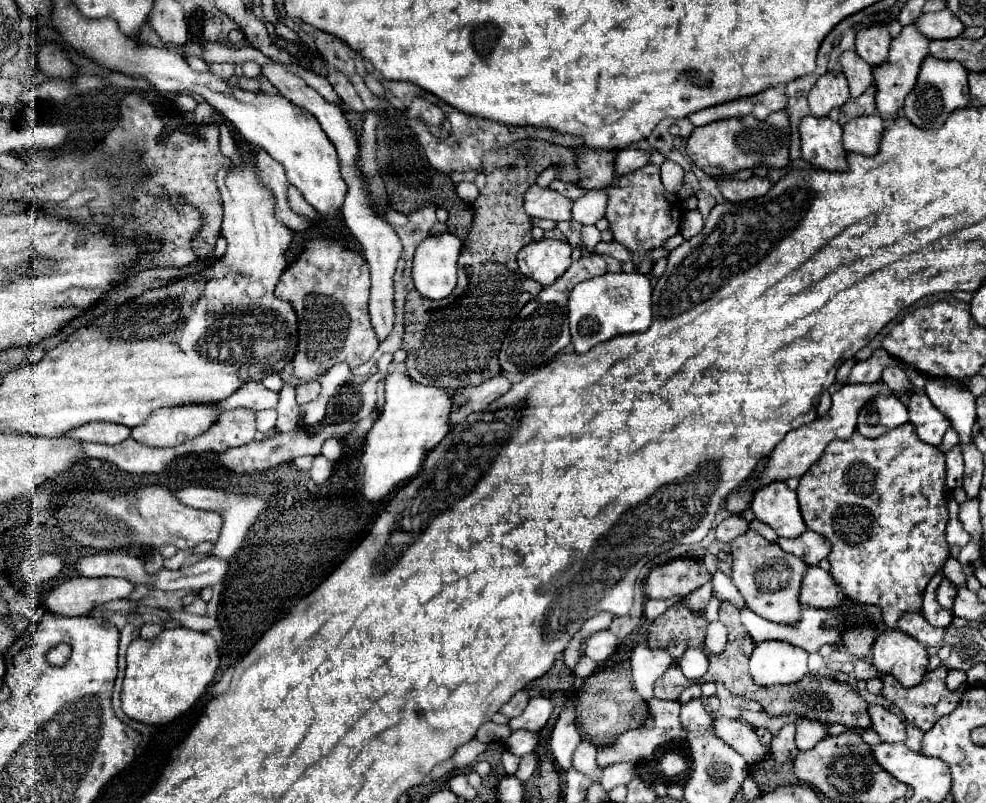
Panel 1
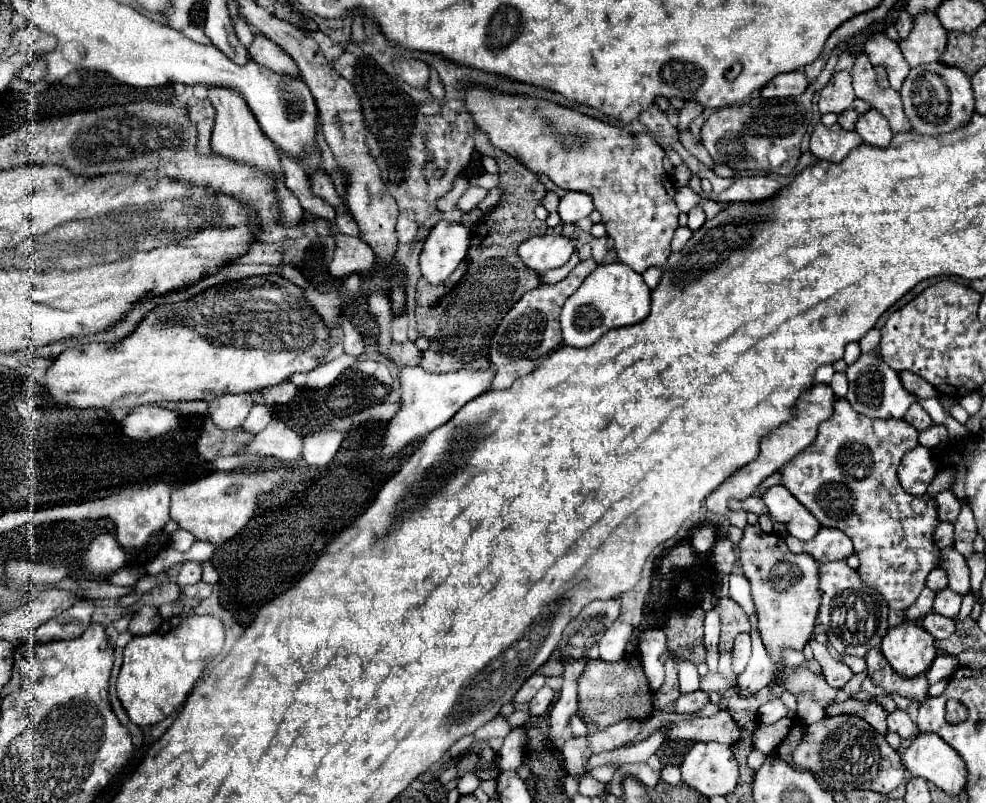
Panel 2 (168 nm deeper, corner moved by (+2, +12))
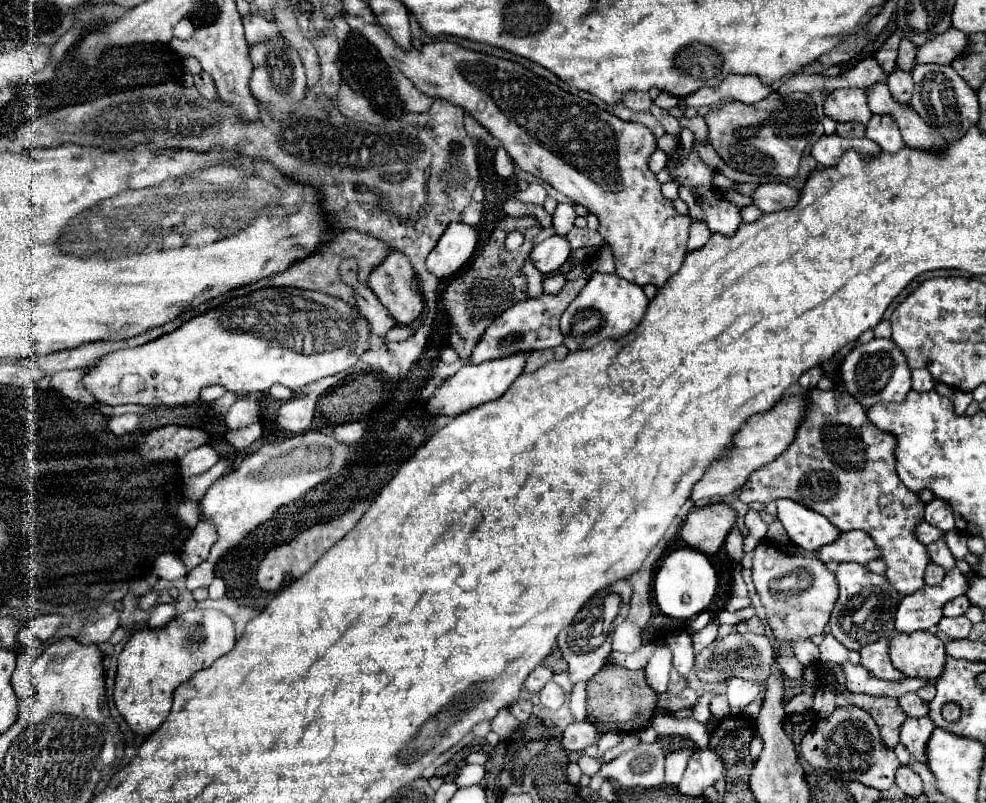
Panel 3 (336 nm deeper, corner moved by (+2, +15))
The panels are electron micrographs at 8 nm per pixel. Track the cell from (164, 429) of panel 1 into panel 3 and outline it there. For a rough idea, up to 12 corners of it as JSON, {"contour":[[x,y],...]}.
{"contour":[[135,415],[111,417],[109,431],[127,435],[139,429]]}

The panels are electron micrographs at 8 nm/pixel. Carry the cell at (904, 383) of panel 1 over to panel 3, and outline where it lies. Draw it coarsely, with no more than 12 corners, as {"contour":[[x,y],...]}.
{"contour":[[915,369],[911,379],[915,391],[931,391],[935,379],[927,369]]}

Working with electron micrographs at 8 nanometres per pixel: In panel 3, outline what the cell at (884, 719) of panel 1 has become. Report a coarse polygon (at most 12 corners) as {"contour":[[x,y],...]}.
{"contour":[[929,717],[905,719],[901,743],[925,763],[925,743],[935,725]]}

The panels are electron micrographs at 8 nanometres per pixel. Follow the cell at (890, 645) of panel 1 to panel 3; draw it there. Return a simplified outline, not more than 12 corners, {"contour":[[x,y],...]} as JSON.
{"contour":[[893,633],[891,663],[937,679],[945,645],[933,633]]}

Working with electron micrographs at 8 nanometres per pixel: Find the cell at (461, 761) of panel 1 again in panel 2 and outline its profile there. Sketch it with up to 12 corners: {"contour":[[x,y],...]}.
{"contour":[[495,716],[475,732],[477,740],[505,738],[513,726]]}

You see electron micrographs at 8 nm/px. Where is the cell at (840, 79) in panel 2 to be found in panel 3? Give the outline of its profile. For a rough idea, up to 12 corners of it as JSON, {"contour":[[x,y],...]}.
{"contour":[[835,89],[823,111],[835,121],[867,125],[863,89]]}

